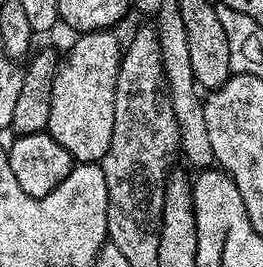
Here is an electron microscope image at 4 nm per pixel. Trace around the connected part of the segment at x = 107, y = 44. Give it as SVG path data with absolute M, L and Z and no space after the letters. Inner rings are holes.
M111 29L81 33L77 37L80 39L69 48L68 55L59 59L54 76L54 88L50 96L50 120L46 133L58 140L58 144L62 144L62 148L66 148L72 159L80 164L99 163L110 148L110 136L114 132L114 88L120 67L122 42L112 33Z

